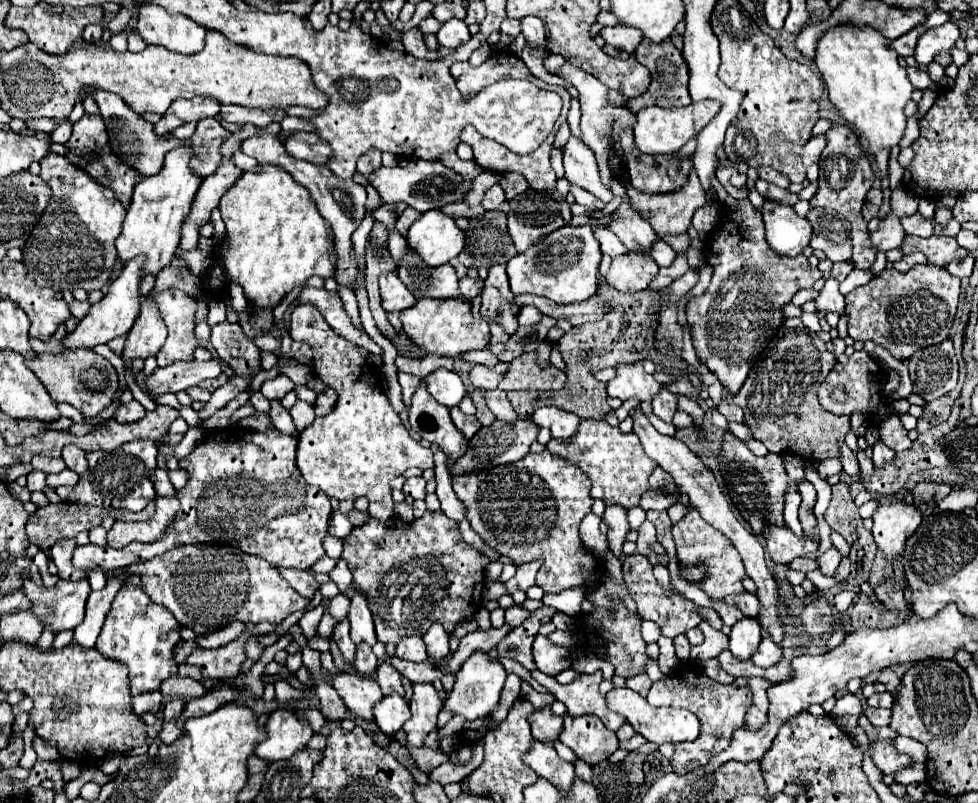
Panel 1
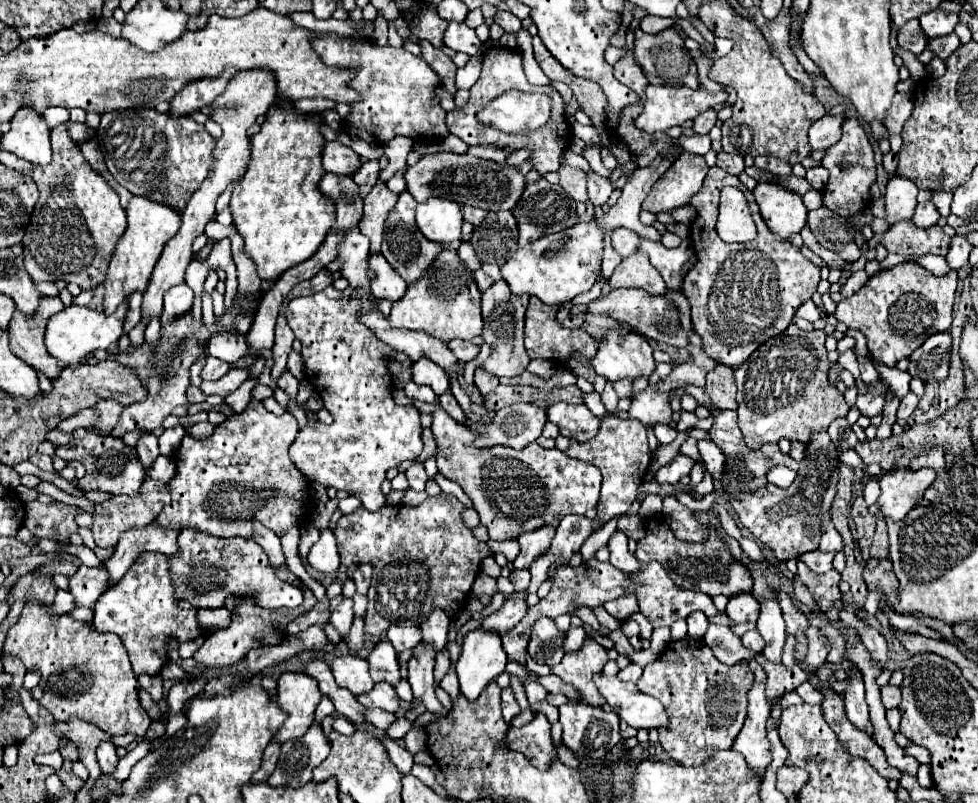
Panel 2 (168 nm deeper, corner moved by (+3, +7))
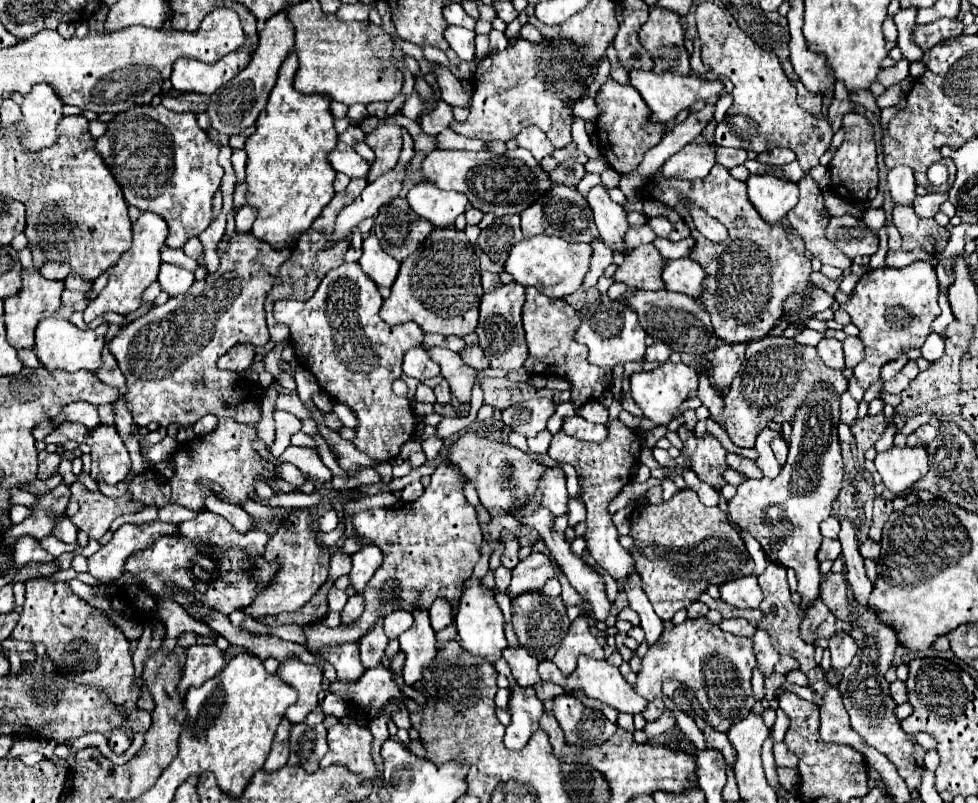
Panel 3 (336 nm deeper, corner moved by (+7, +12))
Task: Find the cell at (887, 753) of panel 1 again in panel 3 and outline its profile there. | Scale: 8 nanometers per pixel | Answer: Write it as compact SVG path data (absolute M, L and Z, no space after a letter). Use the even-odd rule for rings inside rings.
M837 636L829 640L829 652L831 652L831 668L841 674L849 662L853 660L857 652L857 642L851 636Z

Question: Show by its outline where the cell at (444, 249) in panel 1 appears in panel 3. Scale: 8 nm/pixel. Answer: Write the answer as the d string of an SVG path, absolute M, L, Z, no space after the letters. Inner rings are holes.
M419 182L409 190L407 202L419 218L431 222L435 228L453 228L455 218L465 212L467 196Z

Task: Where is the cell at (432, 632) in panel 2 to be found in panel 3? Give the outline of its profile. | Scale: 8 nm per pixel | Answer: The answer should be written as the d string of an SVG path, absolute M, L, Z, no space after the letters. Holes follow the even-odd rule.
M437 598L437 600L433 602L433 606L429 608L429 616L431 616L431 626L433 626L433 630L439 632L439 630L443 630L445 626L451 624L451 620L453 620L453 610L451 610L451 606L447 604L447 600Z

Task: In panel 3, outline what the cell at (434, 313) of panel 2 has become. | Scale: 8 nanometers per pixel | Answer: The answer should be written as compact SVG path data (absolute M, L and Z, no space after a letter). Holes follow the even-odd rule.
M443 228L443 230L433 230L431 236L419 246L419 250L409 256L399 270L399 276L395 284L391 286L391 296L383 300L381 306L381 318L395 326L395 324L405 324L405 322L415 322L425 334L455 334L455 336L467 336L475 332L477 328L477 316L479 316L479 300L483 296L481 288L481 270L479 270L479 258L469 244L465 232L457 232L455 228Z

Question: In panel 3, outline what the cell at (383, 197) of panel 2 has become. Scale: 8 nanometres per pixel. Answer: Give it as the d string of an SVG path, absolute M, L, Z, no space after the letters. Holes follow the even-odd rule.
M389 118L381 120L379 126L365 136L365 144L375 152L375 162L371 164L367 180L373 182L385 176L391 168L395 168L403 140L401 140L401 126L389 122Z

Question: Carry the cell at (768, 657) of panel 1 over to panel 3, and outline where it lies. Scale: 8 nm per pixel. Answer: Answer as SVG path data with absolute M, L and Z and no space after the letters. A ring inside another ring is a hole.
M731 618L731 620L723 620L721 622L721 630L731 632L735 636L745 636L745 638L753 638L755 636L755 626L751 626L747 620L743 618Z

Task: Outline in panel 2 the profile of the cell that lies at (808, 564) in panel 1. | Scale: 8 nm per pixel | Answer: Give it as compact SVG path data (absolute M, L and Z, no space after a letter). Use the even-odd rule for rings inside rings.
M811 551L801 555L801 561L815 573L825 573L831 569L831 561L833 561L835 553L823 553L823 551Z

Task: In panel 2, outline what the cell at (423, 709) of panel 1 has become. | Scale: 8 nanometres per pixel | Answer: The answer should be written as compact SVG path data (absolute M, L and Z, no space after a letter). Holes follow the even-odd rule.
M419 643L413 649L413 655L409 659L409 683L413 687L415 699L419 699L427 711L439 713L443 705L435 697L435 687L433 687L433 665L435 665L435 655L437 651L431 649L427 643Z

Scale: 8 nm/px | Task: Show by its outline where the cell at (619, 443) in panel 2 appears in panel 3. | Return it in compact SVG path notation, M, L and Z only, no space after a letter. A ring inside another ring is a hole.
M611 420L607 424L607 432L609 434L605 438L605 442L599 442L599 444L575 440L575 438L567 436L565 432L557 432L551 440L547 454L549 454L549 458L553 458L557 462L573 464L583 474L585 480L581 486L581 496L587 506L587 520L585 520L587 528L585 528L583 536L587 542L587 550L593 556L593 560L611 574L611 578L623 580L623 576L627 576L627 572L631 572L631 568L633 568L633 558L619 544L619 532L617 532L607 508L615 500L615 496L623 490L623 486L633 480L633 468L637 466L639 454L641 454L641 438L635 430L625 426L621 420Z

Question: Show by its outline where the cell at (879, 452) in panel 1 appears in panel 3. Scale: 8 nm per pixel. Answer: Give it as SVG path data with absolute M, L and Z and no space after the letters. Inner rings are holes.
M905 354L899 356L899 358L893 360L893 362L887 362L887 364L881 368L881 380L883 380L883 382L891 380L891 378L893 378L893 376L895 376L895 374L897 374L897 372L907 364L907 362L909 362L909 360L905 358Z

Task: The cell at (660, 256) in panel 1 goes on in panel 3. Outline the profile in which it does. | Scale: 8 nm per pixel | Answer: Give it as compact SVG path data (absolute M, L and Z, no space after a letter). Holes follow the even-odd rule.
M679 220L675 226L673 226L673 230L671 230L671 234L669 234L669 240L671 242L679 242L679 240L683 240L683 238L687 238L689 236L689 228L687 228L687 224L683 222L683 220Z

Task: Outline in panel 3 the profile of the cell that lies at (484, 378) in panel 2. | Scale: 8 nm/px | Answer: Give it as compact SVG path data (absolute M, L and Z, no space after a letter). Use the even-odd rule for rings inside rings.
M467 346L467 348L463 350L461 358L463 358L465 364L469 364L469 366L475 368L475 370L485 370L485 368L489 368L489 360L485 358L485 354L483 354L483 350L481 350L479 346Z

